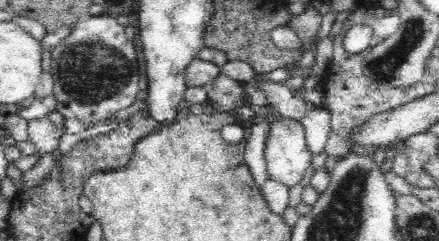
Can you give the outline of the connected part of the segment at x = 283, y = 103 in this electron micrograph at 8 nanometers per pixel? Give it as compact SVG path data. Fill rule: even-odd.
M259 81L255 84L265 92L268 103L285 118L300 121L308 113L305 107L306 98L293 95L291 89L281 82Z

